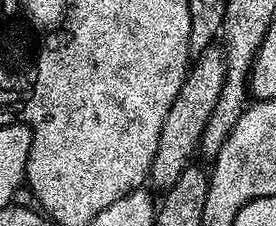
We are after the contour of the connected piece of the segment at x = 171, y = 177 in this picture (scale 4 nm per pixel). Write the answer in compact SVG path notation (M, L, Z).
M211 46L191 61L182 82L182 90L178 90L170 111L166 113L166 119L162 122L162 134L158 134L158 150L154 150L154 162L148 171L148 180L153 184L153 189L166 190L174 186L182 170L193 163L200 147L202 130L206 130L206 122L210 122L210 114L214 112L218 94L222 94L222 82L225 78L224 53L219 47Z

